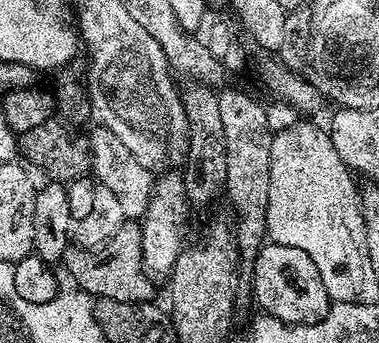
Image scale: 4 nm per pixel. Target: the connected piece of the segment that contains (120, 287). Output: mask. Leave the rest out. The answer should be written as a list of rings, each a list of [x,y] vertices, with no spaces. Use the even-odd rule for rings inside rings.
[[[124,222],[121,230],[117,230],[117,234],[100,248],[68,247],[61,264],[79,283],[76,285],[93,298],[141,304],[154,297],[151,295],[155,292],[156,281],[143,269],[143,230],[138,223]]]

